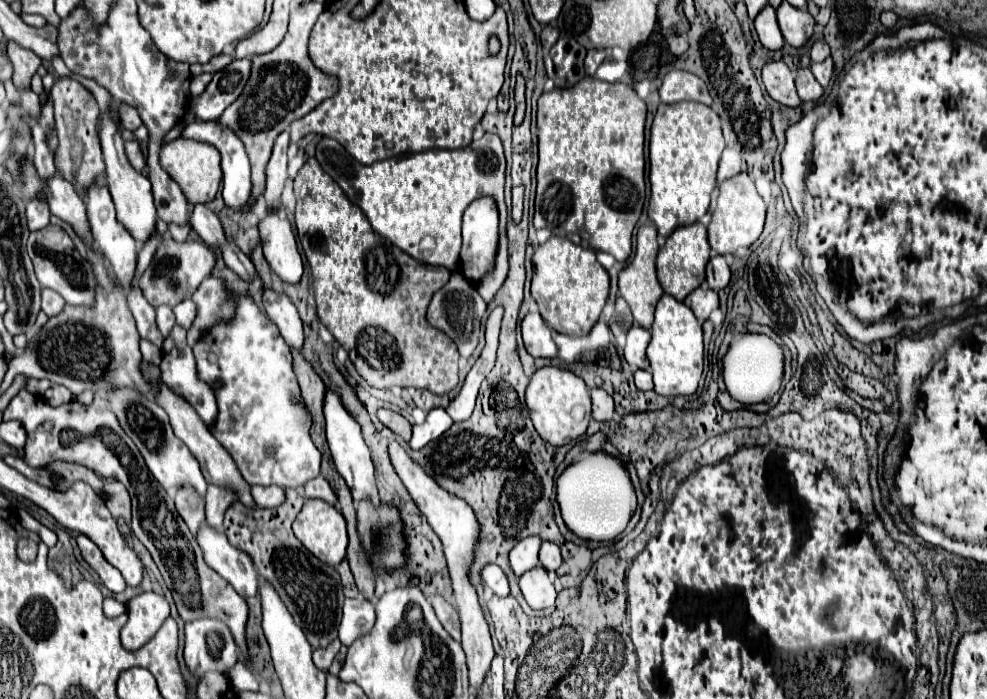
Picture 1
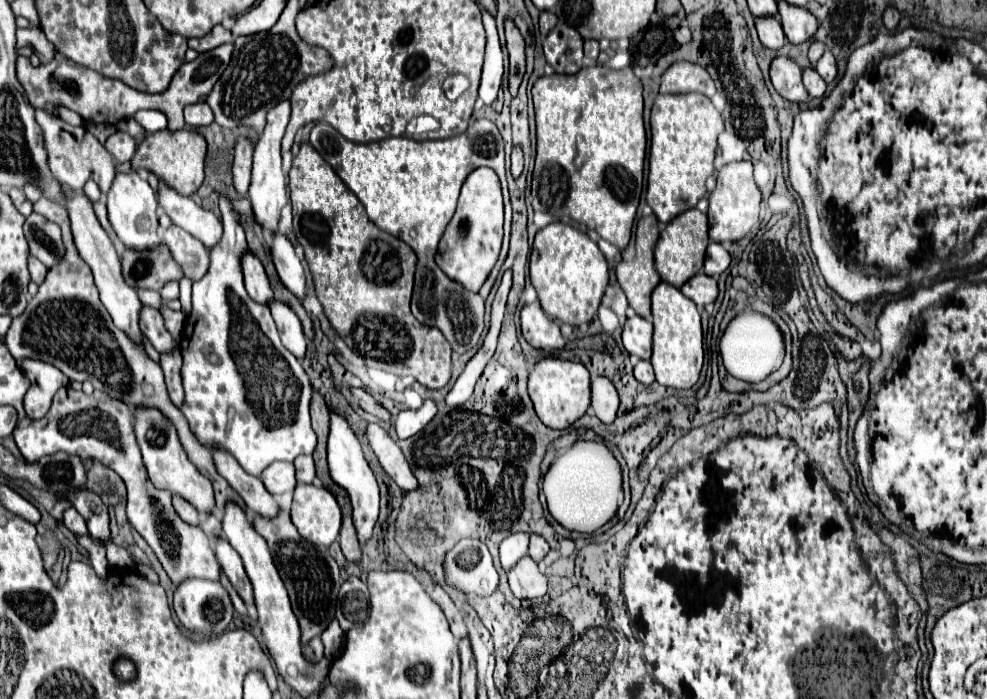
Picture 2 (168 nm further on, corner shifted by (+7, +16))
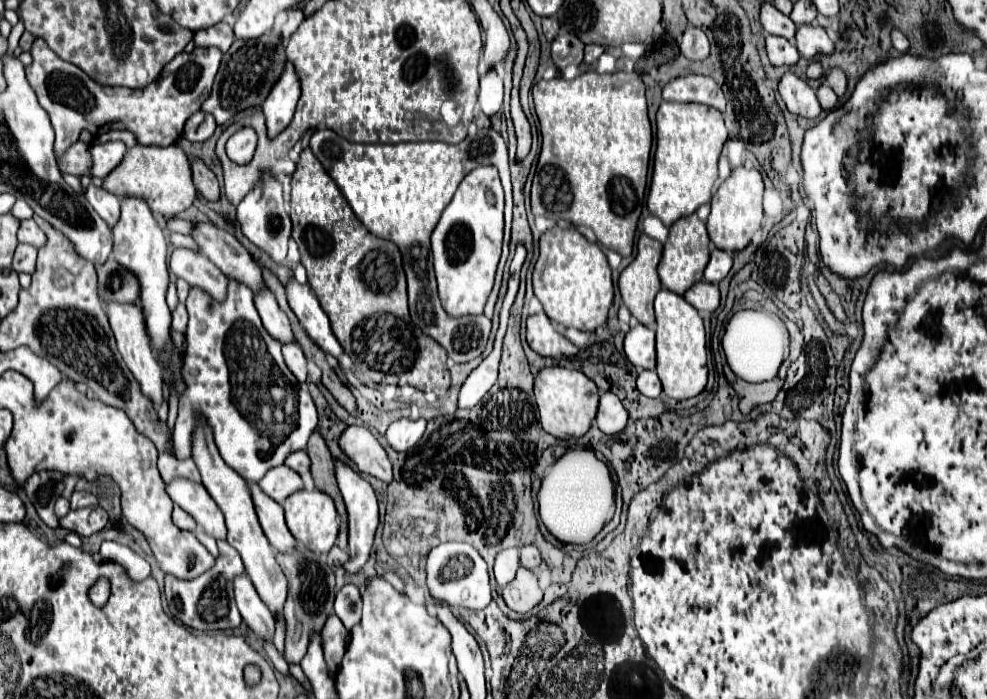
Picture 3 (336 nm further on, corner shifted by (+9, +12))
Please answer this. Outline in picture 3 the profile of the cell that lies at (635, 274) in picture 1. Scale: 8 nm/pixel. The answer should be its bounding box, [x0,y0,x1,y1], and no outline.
[618,234,662,328]

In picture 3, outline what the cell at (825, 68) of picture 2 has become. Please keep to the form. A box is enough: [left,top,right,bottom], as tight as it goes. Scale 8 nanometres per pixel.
[824,68,846,96]

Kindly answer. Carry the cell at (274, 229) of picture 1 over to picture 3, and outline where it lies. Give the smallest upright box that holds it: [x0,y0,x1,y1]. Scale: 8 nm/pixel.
[284,276,342,358]

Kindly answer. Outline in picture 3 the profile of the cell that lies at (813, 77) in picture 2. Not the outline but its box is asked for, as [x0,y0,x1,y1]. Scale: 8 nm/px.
[816,84,838,110]

